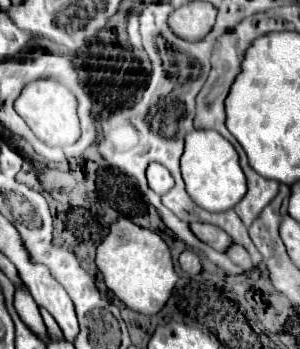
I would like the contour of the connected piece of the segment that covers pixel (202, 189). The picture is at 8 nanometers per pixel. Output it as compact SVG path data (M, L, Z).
M210 130L190 132L186 136L180 168L190 198L208 212L230 210L246 194L246 176L240 168L238 152L234 150L234 146L230 146L228 140L224 140L224 136L218 136L218 132L210 132Z

